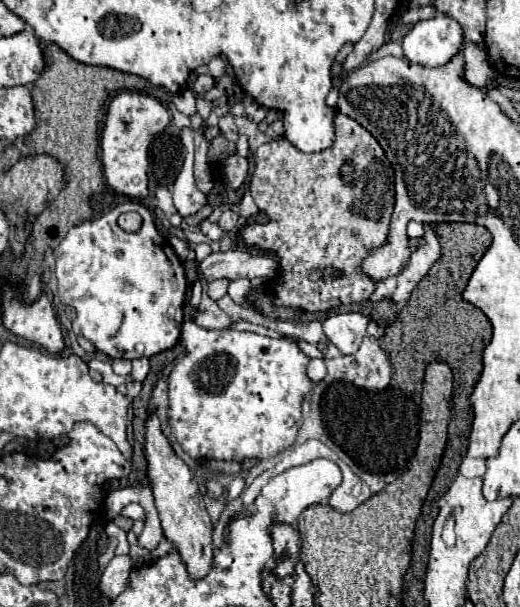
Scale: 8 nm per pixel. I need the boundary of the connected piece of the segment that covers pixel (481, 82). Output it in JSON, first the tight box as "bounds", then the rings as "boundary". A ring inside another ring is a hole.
{"bounds":[463,43,497,87],"boundary":[[[467,43],[463,49],[463,79],[473,87],[485,87],[495,75],[497,73],[485,49],[479,49],[475,43]]]}

